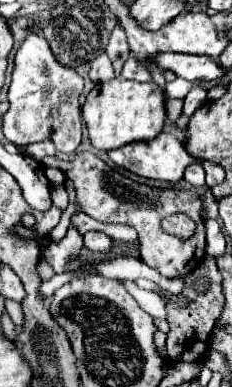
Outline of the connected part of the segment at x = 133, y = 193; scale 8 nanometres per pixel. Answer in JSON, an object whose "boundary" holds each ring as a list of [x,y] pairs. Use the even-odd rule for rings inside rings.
{"boundary":[[[78,153],[72,161],[64,161],[60,157],[44,157],[42,159],[50,167],[60,167],[62,173],[66,173],[68,179],[74,181],[78,201],[82,205],[82,211],[88,213],[90,217],[102,221],[102,223],[120,223],[120,225],[130,225],[138,231],[140,237],[140,249],[142,249],[142,261],[156,271],[160,271],[164,277],[186,277],[190,275],[198,263],[202,263],[202,257],[206,255],[206,229],[204,223],[200,221],[200,209],[202,209],[202,199],[188,189],[172,191],[172,189],[150,189],[146,185],[140,185],[124,175],[120,175],[116,169],[112,169],[108,163],[90,153]],[[172,213],[186,213],[190,219],[196,223],[196,231],[190,239],[182,239],[176,235],[170,235],[162,229],[162,219]]]}

